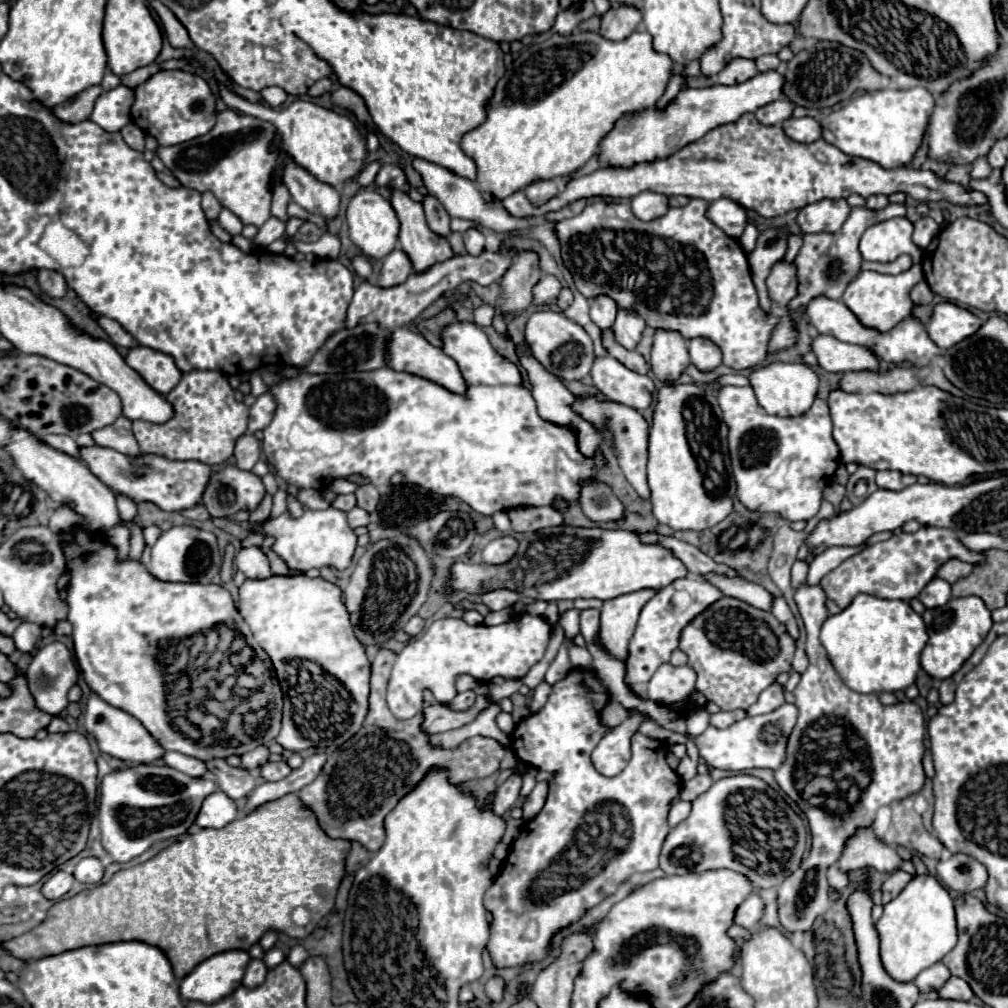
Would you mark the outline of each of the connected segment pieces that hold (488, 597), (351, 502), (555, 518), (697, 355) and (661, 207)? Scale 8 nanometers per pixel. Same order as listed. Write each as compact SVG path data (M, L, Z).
M494 589L482 595L482 603L488 605L490 611L500 611L506 607L512 607L518 601L518 593L510 589Z
M350 493L350 495L338 495L332 505L334 505L336 509L340 509L340 511L350 511L350 509L356 505L356 497L354 497L352 493Z
M516 507L510 509L508 515L512 521L512 529L518 533L564 525L562 515L554 507Z
M702 337L690 339L688 351L690 351L692 365L696 365L700 371L712 371L722 363L722 351L708 339Z
M644 191L632 197L632 213L642 221L652 221L668 211L668 199L660 193Z

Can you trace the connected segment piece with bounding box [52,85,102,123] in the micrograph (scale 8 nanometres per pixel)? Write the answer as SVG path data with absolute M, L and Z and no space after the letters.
M94 85L94 87L88 87L84 89L80 95L76 95L74 99L58 105L52 109L52 115L62 119L64 123L80 123L80 121L86 121L94 109L94 103L98 99L98 95L102 93L102 87L100 85Z

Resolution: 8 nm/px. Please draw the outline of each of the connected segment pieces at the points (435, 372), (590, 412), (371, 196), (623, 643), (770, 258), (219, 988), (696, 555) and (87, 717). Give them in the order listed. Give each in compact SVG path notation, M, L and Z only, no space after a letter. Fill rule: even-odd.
M400 327L400 329L392 331L388 367L392 367L394 371L406 371L410 375L418 375L418 377L430 379L432 383L438 383L440 387L446 387L448 391L458 393L458 395L464 395L466 387L468 387L466 381L462 379L462 373L458 369L458 363L454 363L454 359L450 359L442 349L430 345L422 335L412 333L406 327Z
M576 395L570 409L578 413L582 419L586 419L598 433L610 435L610 443L616 451L616 461L620 469L624 471L630 485L638 491L640 497L650 499L650 489L646 483L646 461L648 461L648 421L632 407L626 407L622 403L614 403L608 399L600 399L596 395Z
M360 189L348 203L346 207L346 223L348 223L348 233L350 233L350 241L360 249L364 251L364 255L372 257L372 259L380 259L380 257L386 257L394 247L396 247L396 241L398 241L398 229L400 229L400 223L398 223L398 217L392 209L392 203L382 197L380 193L376 191L370 191L370 189Z
M642 589L630 595L618 595L614 599L604 601L600 609L600 629L598 629L598 643L614 655L614 659L624 661L628 655L628 641L634 635L636 621L640 609L656 591Z
M786 227L766 229L758 235L756 249L748 257L750 269L752 269L752 280L756 285L756 291L758 291L758 301L760 301L762 311L766 311L766 315L770 315L770 299L768 299L768 291L766 291L764 281L769 275L770 267L784 257L786 239L788 239L788 229Z
M240 949L212 955L198 963L180 981L180 997L202 1003L216 1003L218 999L224 999L240 987L248 963L250 955Z
M642 533L640 539L644 543L660 543L666 549L672 549L674 555L688 567L688 573L694 575L694 577L704 577L708 573L738 577L738 571L730 571L730 567L722 567L720 563L714 563L714 559L710 559L706 553L698 551L698 547L688 545L684 541L678 541L674 537L662 537L662 535L656 535L656 533Z
M96 693L90 695L86 709L84 709L84 727L88 731L88 735L92 735L100 747L102 753L108 753L116 759L122 761L134 761L134 763L146 763L150 765L152 761L158 761L164 757L164 747L144 729L144 725L132 717L130 713L116 709L112 705L108 705L106 701L102 701Z

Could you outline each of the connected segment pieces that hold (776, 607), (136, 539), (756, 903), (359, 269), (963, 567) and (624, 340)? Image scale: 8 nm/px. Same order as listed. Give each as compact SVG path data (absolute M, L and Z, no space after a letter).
M774 597L770 613L772 613L778 621L782 621L782 623L786 625L788 633L790 633L794 639L798 639L798 625L796 625L796 619L794 619L794 615L792 615L790 607L786 605L786 601L784 601L782 597Z
M134 521L130 523L124 523L128 525L130 529L130 553L128 553L128 559L140 559L142 557L142 551L144 551L144 535L142 535L142 527L138 527Z
M750 893L750 897L738 907L734 923L742 925L746 929L754 929L758 925L758 921L760 921L762 913L764 913L764 903L762 903L760 895L758 893Z
M356 257L352 263L354 263L354 271L356 271L356 275L360 275L360 277L364 277L364 279L370 277L370 273L372 273L372 265L370 265L368 259L364 259L364 257Z
M948 559L940 569L938 569L938 575L948 581L948 583L956 583L958 579L970 575L972 571L972 565L966 563L966 561L960 561L960 559Z
M622 309L622 311L618 311L618 317L612 325L614 339L618 339L618 343L622 343L622 347L630 347L630 351L632 351L632 349L636 349L644 327L646 327L646 323L638 313Z

